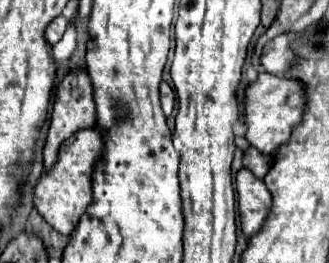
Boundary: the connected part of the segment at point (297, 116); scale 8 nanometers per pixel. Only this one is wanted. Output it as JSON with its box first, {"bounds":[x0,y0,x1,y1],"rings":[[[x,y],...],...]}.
{"bounds":[245,71,307,155],"rings":[[[265,71],[259,73],[257,81],[247,87],[247,97],[245,97],[247,133],[245,133],[245,139],[251,143],[251,147],[269,155],[273,149],[287,143],[291,137],[291,131],[297,125],[301,125],[305,105],[307,105],[305,85],[299,83],[299,79],[277,77],[277,75],[269,75]]]}

